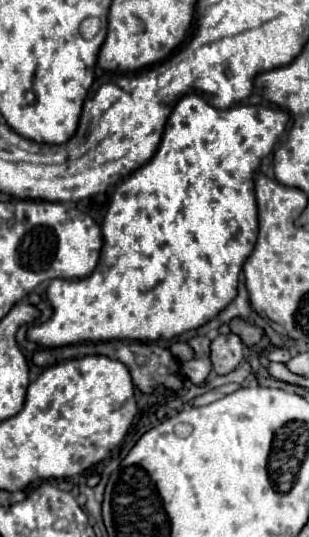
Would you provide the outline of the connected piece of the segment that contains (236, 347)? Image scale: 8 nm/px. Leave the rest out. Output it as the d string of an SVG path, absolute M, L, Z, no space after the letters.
M217 335L211 343L211 363L217 375L227 375L243 361L243 343L237 335Z

